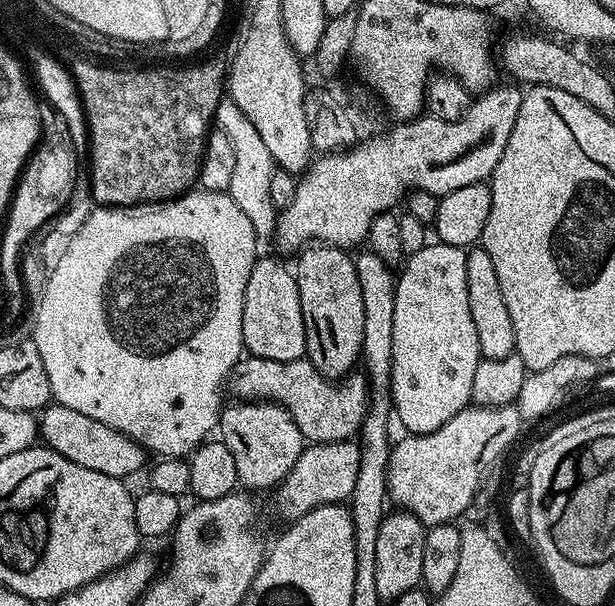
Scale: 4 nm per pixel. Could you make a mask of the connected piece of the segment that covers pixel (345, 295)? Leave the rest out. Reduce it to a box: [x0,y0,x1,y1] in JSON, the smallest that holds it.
[294,243,362,378]

